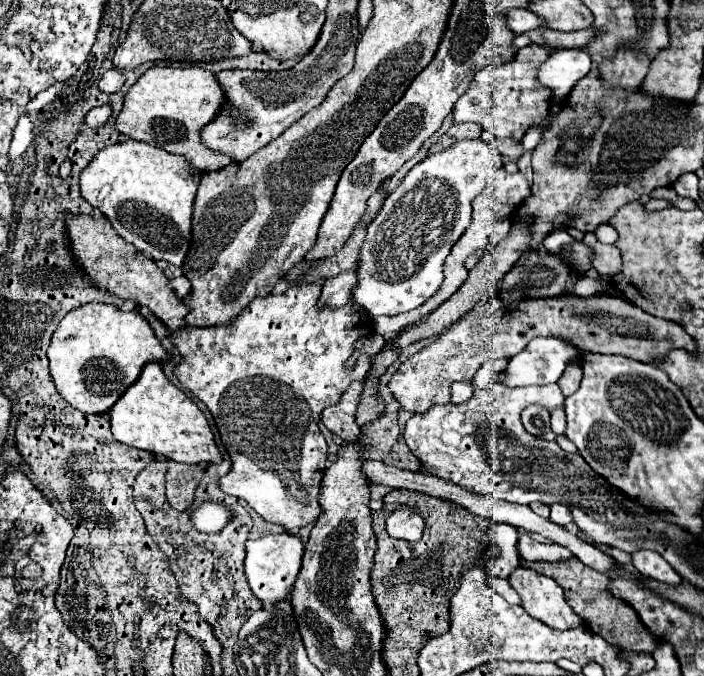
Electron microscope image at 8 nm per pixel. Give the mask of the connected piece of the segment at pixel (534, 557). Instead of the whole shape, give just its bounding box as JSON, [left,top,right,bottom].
[519,533,573,561]

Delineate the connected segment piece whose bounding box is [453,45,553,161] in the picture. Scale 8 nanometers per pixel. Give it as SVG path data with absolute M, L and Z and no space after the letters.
M529 45L517 51L515 61L505 63L501 67L485 67L473 77L467 93L457 101L453 109L453 117L459 123L473 121L479 123L481 129L493 133L493 147L511 161L517 161L523 155L523 135L529 125L541 121L547 115L547 109L553 101L553 89L541 85L537 81L537 69L547 61L549 49L545 45Z

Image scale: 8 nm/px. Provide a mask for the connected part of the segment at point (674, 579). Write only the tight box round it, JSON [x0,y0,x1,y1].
[631,549,681,585]

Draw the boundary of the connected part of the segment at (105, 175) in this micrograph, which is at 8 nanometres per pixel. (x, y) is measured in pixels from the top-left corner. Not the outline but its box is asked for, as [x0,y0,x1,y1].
[81,139,201,267]

